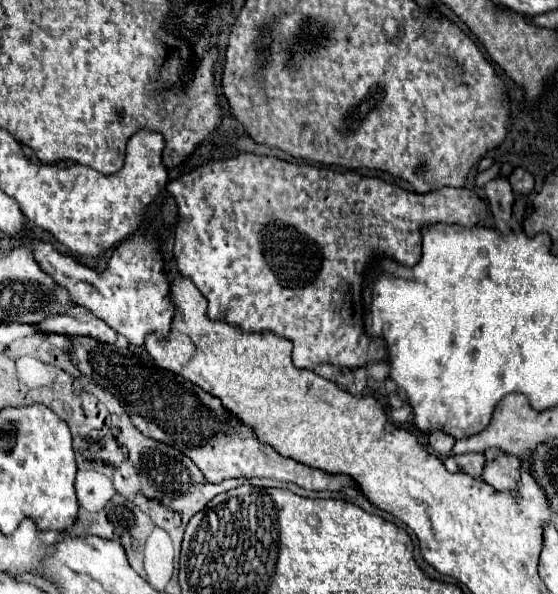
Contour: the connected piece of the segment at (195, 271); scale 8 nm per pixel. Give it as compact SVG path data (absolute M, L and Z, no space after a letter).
M252 151L209 161L172 181L168 191L178 203L174 243L178 271L192 277L194 285L208 299L208 315L216 319L218 313L222 313L228 323L240 325L244 331L268 329L278 337L290 339L294 343L294 365L306 369L318 363L364 367L368 361L386 359L384 341L364 337L360 303L362 269L378 253L410 267L420 259L422 225L442 221L474 227L486 211L486 203L474 189L440 187L426 195L418 195L376 177L360 177L352 171L338 173L328 167L296 165Z

